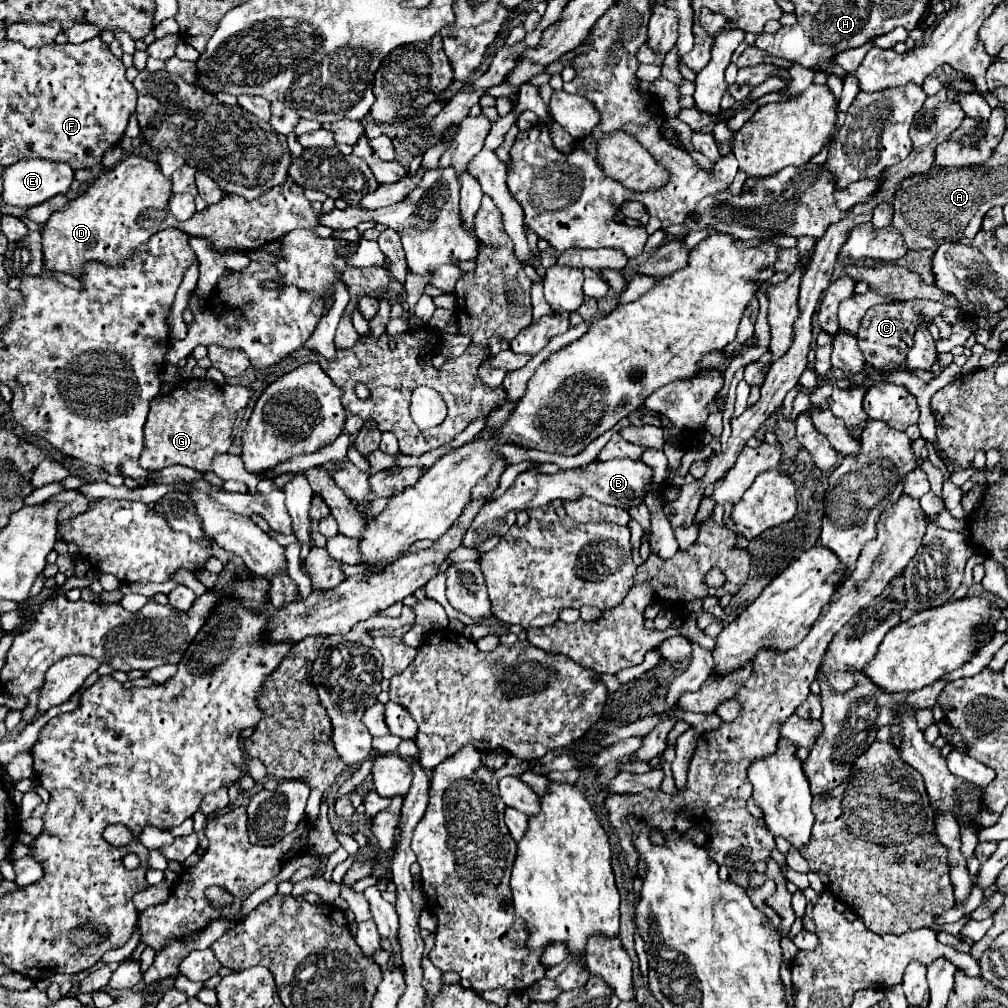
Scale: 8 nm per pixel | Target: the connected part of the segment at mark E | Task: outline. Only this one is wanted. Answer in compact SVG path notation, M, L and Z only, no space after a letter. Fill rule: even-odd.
M26 159L6 167L2 179L4 179L4 193L2 193L4 203L16 205L16 207L34 207L58 193L64 195L74 181L74 171L70 169L68 163L54 163L46 159Z

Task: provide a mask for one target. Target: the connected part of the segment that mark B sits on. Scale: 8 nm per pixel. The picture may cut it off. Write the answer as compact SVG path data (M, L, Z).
M612 459L612 461L594 461L590 465L578 467L578 469L568 469L560 471L554 475L546 475L538 469L530 469L526 473L520 473L512 487L488 501L476 519L472 521L466 537L464 537L464 547L474 547L480 553L486 553L494 549L494 545L500 541L500 537L516 523L516 513L522 509L534 509L552 503L554 499L562 501L578 501L580 497L594 497L596 501L604 505L614 505L620 509L630 509L632 505L640 505L644 501L644 487L652 481L652 469L644 465L642 461L632 461L632 459Z

